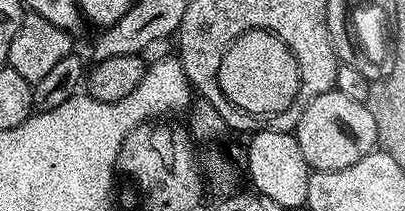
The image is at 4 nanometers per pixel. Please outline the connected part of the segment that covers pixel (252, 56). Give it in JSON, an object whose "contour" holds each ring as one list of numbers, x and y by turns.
{"contour":[[250,29,230,42,221,57,217,82,232,108,251,115,269,115,285,110,303,83,294,54,284,41,264,29]]}

